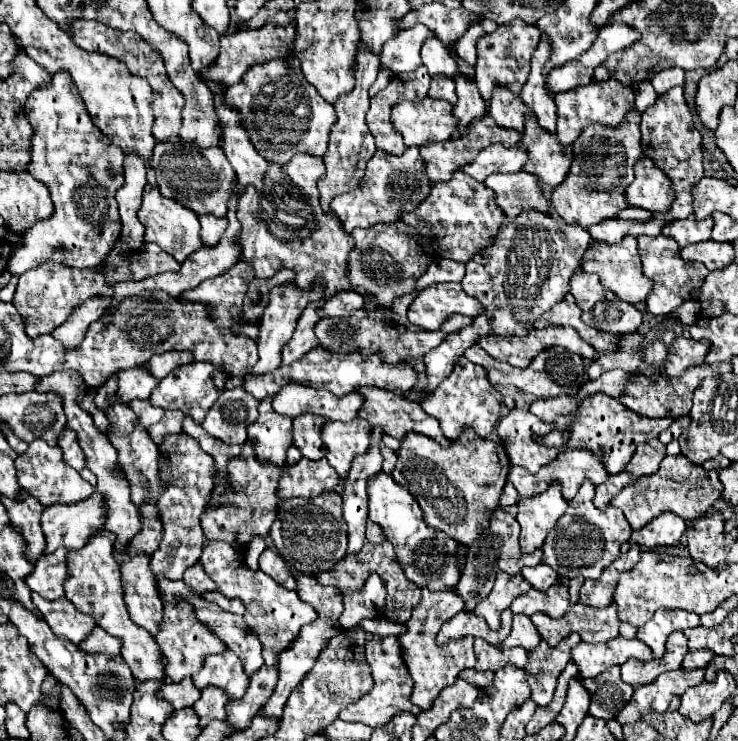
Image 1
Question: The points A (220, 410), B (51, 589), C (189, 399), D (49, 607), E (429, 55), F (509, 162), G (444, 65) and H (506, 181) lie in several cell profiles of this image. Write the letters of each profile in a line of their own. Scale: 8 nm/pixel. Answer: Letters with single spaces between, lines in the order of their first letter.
A
B
C
D
E G
F
H

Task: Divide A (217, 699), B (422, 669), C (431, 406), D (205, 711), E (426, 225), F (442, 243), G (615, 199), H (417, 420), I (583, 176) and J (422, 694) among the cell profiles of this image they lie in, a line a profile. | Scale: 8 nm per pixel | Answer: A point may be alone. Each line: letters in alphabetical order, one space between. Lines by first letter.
A D
B J
C
E F
G I
H

